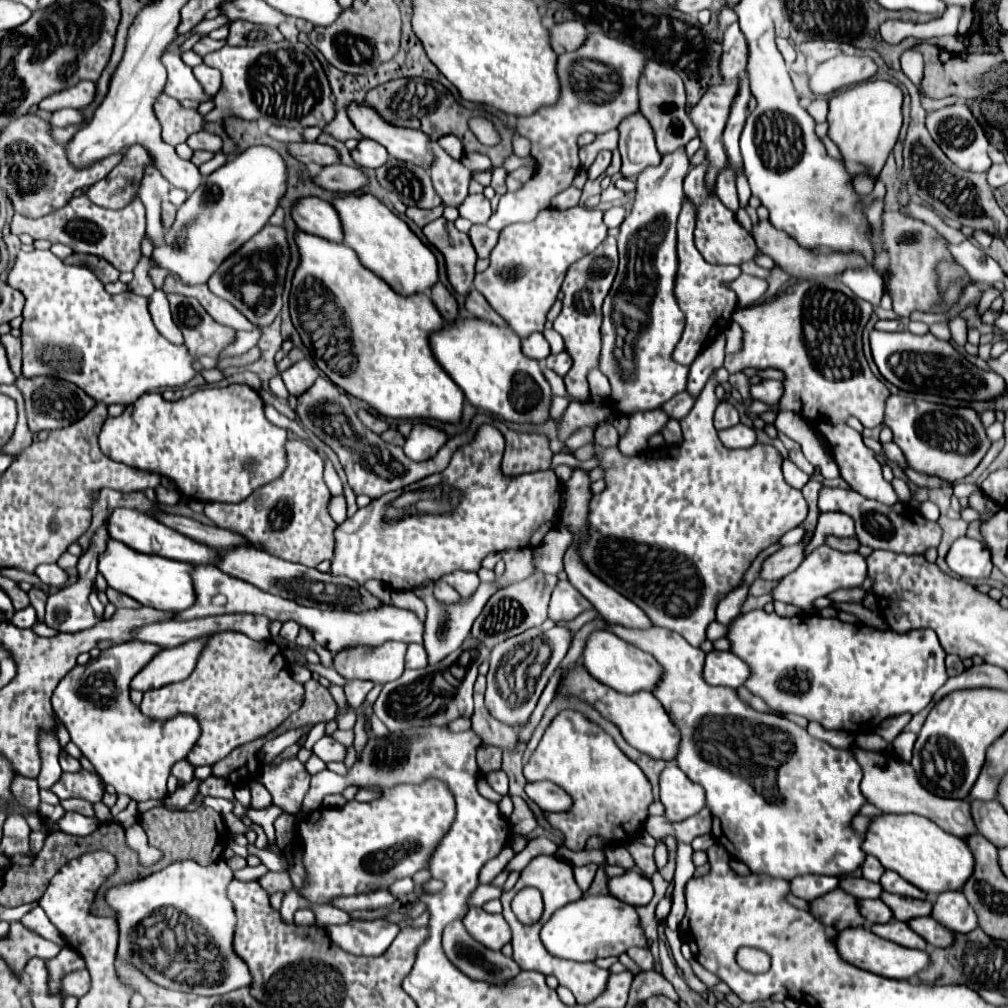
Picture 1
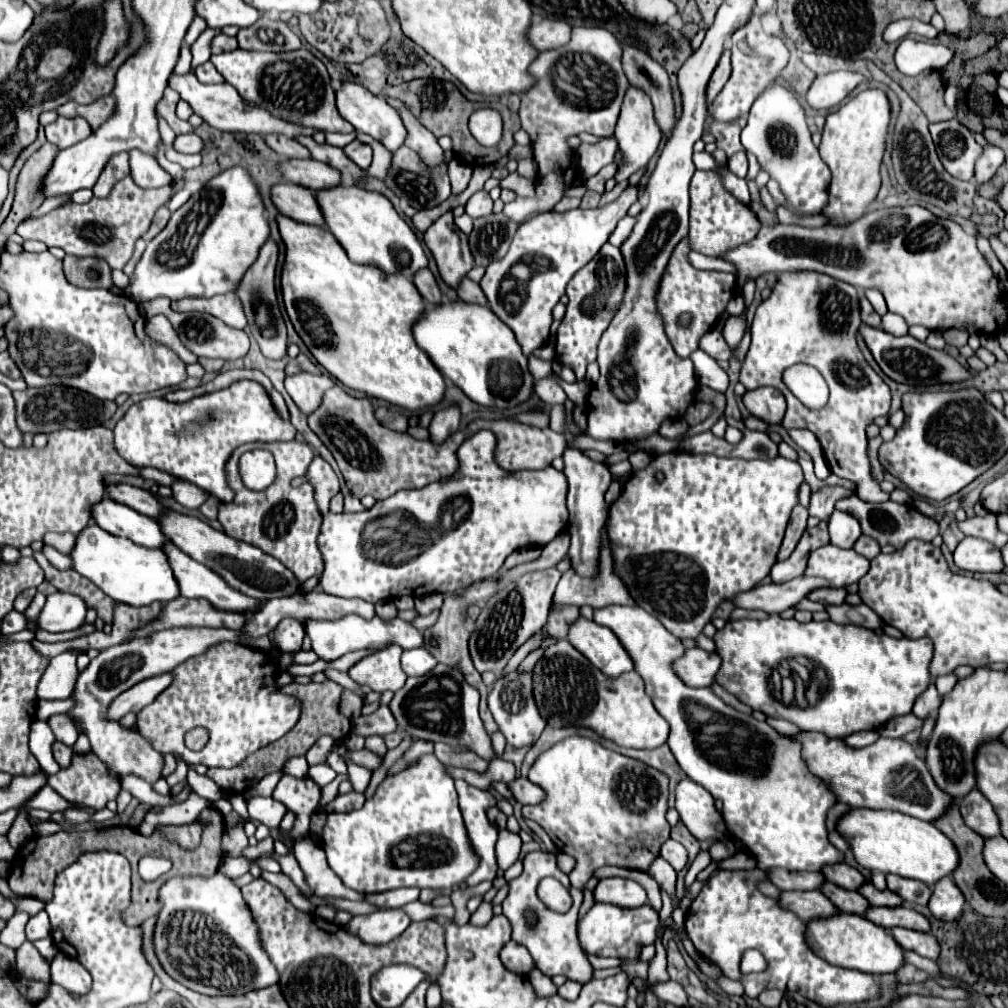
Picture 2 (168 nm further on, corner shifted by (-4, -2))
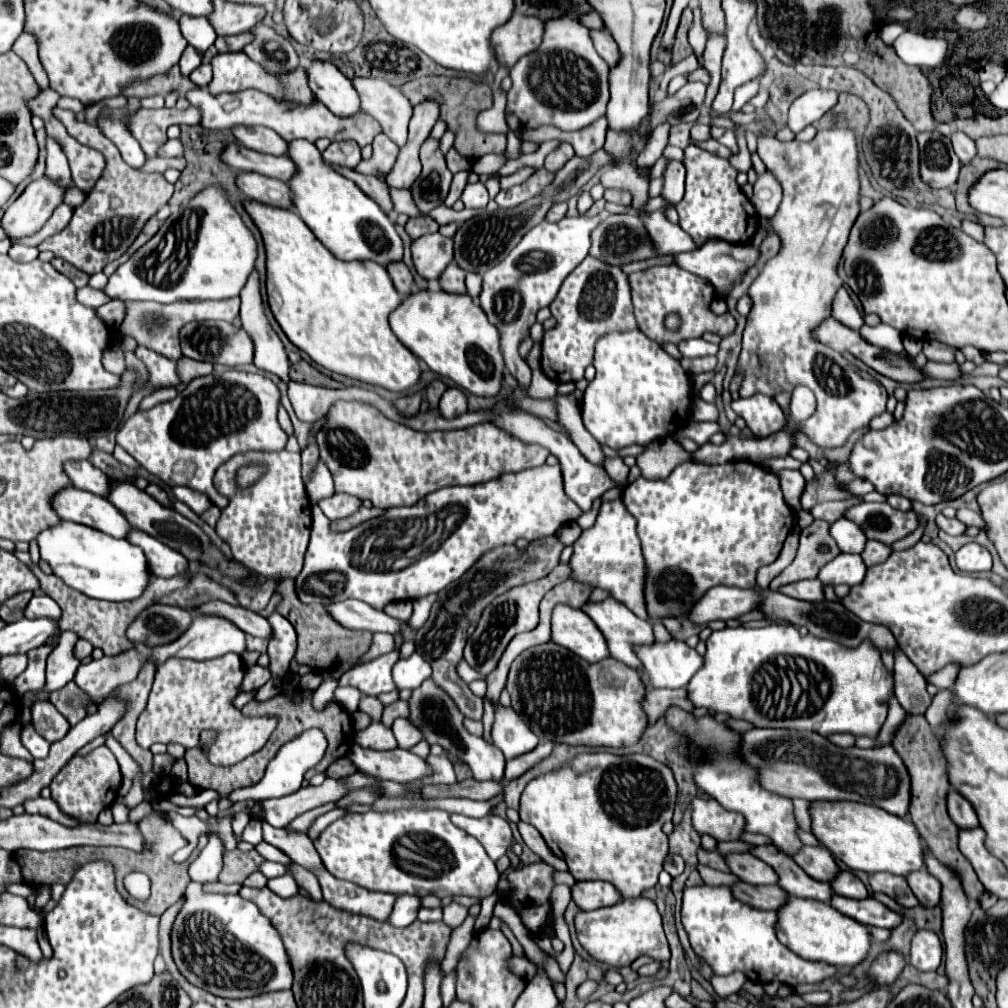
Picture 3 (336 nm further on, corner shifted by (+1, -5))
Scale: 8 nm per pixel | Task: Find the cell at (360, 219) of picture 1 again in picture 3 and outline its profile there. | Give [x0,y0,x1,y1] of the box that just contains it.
[290,139,404,267]

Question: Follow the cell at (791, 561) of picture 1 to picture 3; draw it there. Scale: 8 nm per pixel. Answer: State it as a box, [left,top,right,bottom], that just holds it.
[770,519,840,591]

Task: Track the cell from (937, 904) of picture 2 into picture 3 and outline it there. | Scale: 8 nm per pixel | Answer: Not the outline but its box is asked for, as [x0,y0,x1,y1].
[908,871,942,907]

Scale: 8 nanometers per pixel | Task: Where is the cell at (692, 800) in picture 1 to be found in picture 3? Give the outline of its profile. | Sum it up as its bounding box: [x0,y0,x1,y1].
[690,797,744,841]

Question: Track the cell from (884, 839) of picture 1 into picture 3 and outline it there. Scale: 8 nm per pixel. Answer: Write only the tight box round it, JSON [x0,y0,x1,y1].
[810,801,926,875]

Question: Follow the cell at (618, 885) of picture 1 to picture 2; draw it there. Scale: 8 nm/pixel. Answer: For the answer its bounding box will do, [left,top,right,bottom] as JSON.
[593,878,647,908]

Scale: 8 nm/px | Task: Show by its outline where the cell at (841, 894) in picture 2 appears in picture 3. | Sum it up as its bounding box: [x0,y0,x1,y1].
[750,845,834,903]

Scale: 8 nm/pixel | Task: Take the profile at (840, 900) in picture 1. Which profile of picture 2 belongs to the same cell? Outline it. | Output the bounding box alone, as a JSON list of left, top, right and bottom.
[777,890,835,922]

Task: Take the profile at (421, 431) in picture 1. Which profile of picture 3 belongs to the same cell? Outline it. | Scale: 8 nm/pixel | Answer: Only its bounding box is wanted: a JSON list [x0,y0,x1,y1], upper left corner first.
[440,389,466,419]

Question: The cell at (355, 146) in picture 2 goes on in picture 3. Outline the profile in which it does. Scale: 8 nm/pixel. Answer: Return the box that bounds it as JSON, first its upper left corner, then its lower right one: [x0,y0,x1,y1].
[322,141,362,167]

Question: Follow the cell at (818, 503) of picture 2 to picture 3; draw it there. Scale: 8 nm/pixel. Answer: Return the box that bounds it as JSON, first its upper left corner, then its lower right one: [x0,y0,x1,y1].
[810,497,862,523]

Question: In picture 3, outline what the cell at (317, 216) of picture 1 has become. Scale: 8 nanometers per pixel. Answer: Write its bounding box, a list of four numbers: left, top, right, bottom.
[236,173,294,211]

